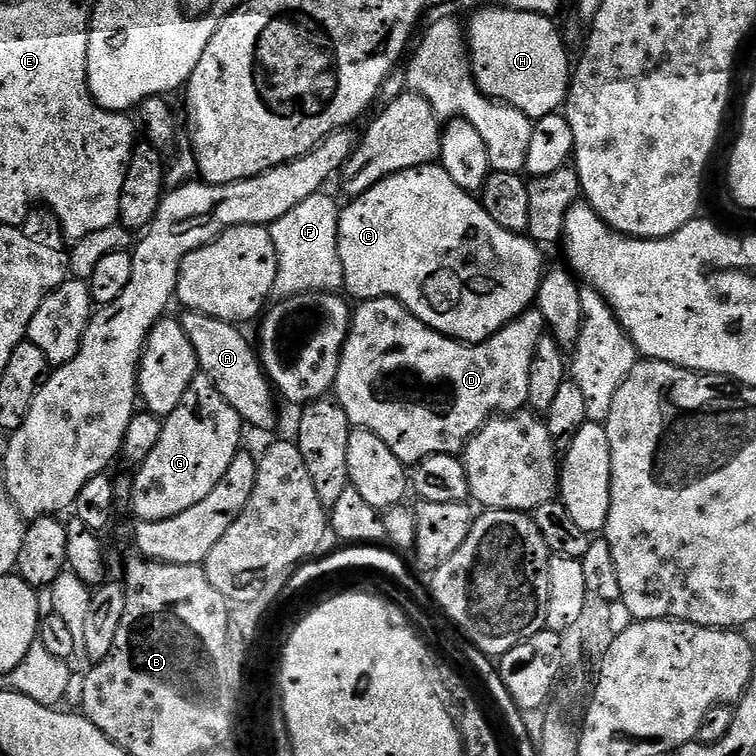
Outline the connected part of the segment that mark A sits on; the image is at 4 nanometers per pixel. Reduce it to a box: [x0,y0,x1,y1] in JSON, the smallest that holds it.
[179,310,278,432]

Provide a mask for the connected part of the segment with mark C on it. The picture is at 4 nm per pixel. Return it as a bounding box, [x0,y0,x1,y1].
[338,163,546,344]

